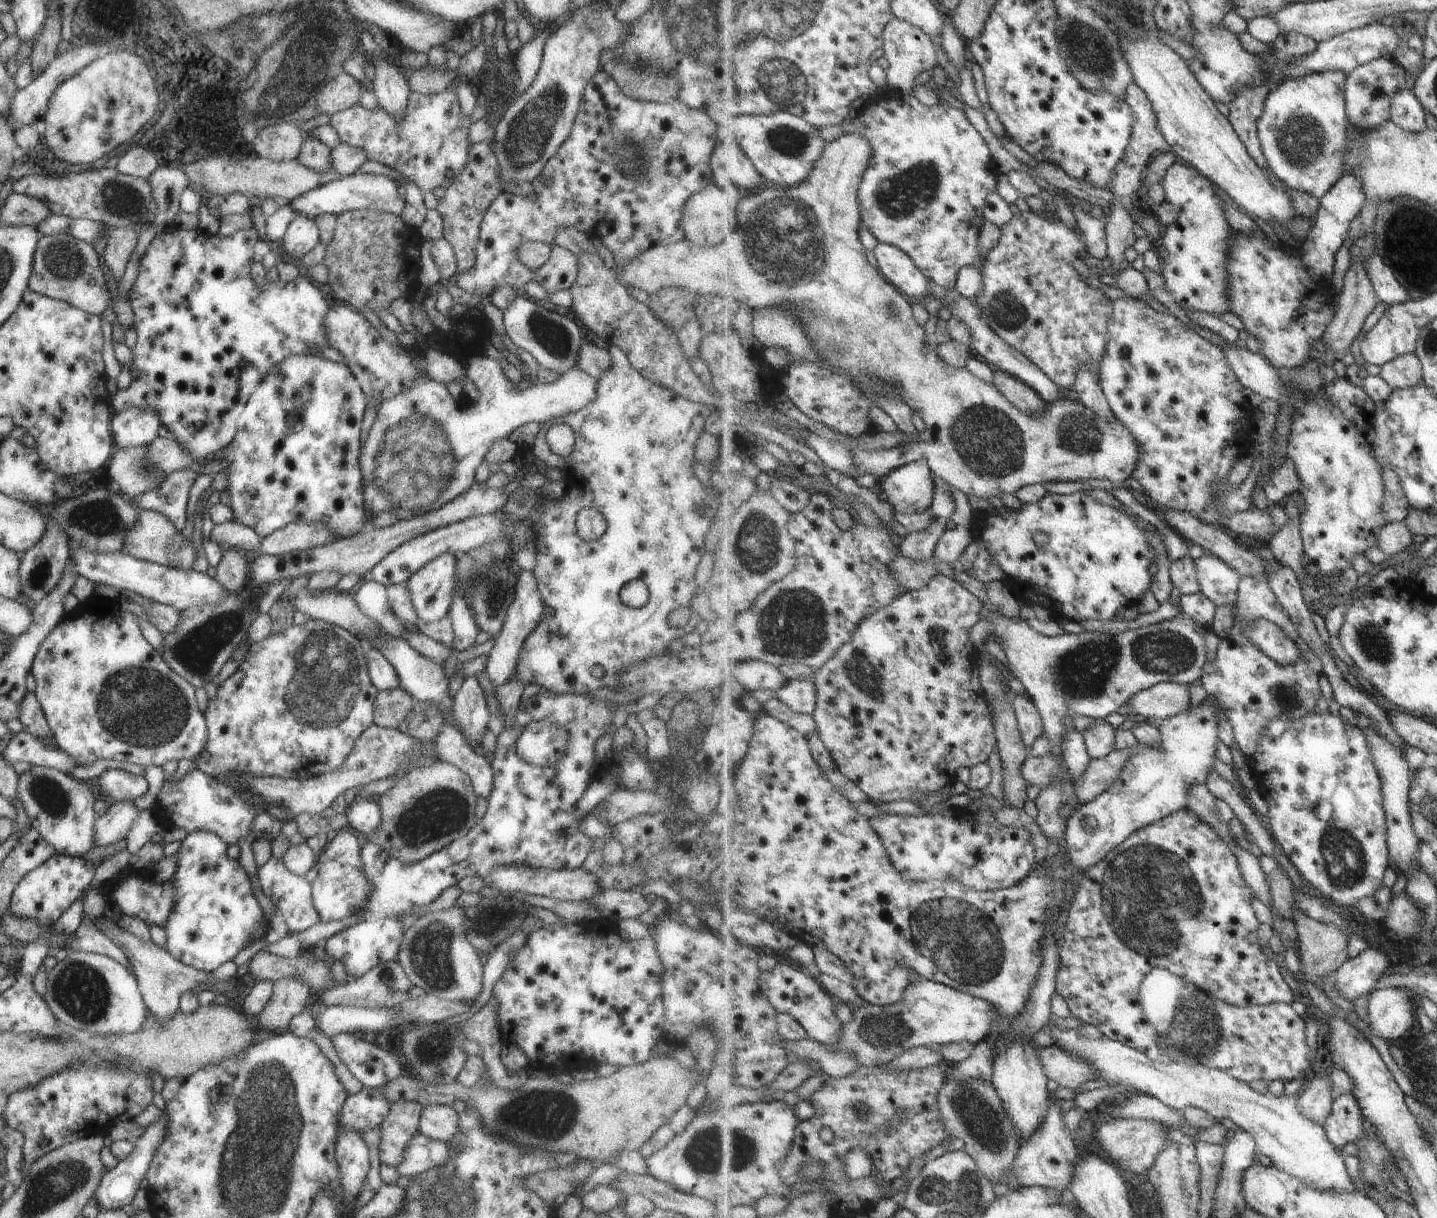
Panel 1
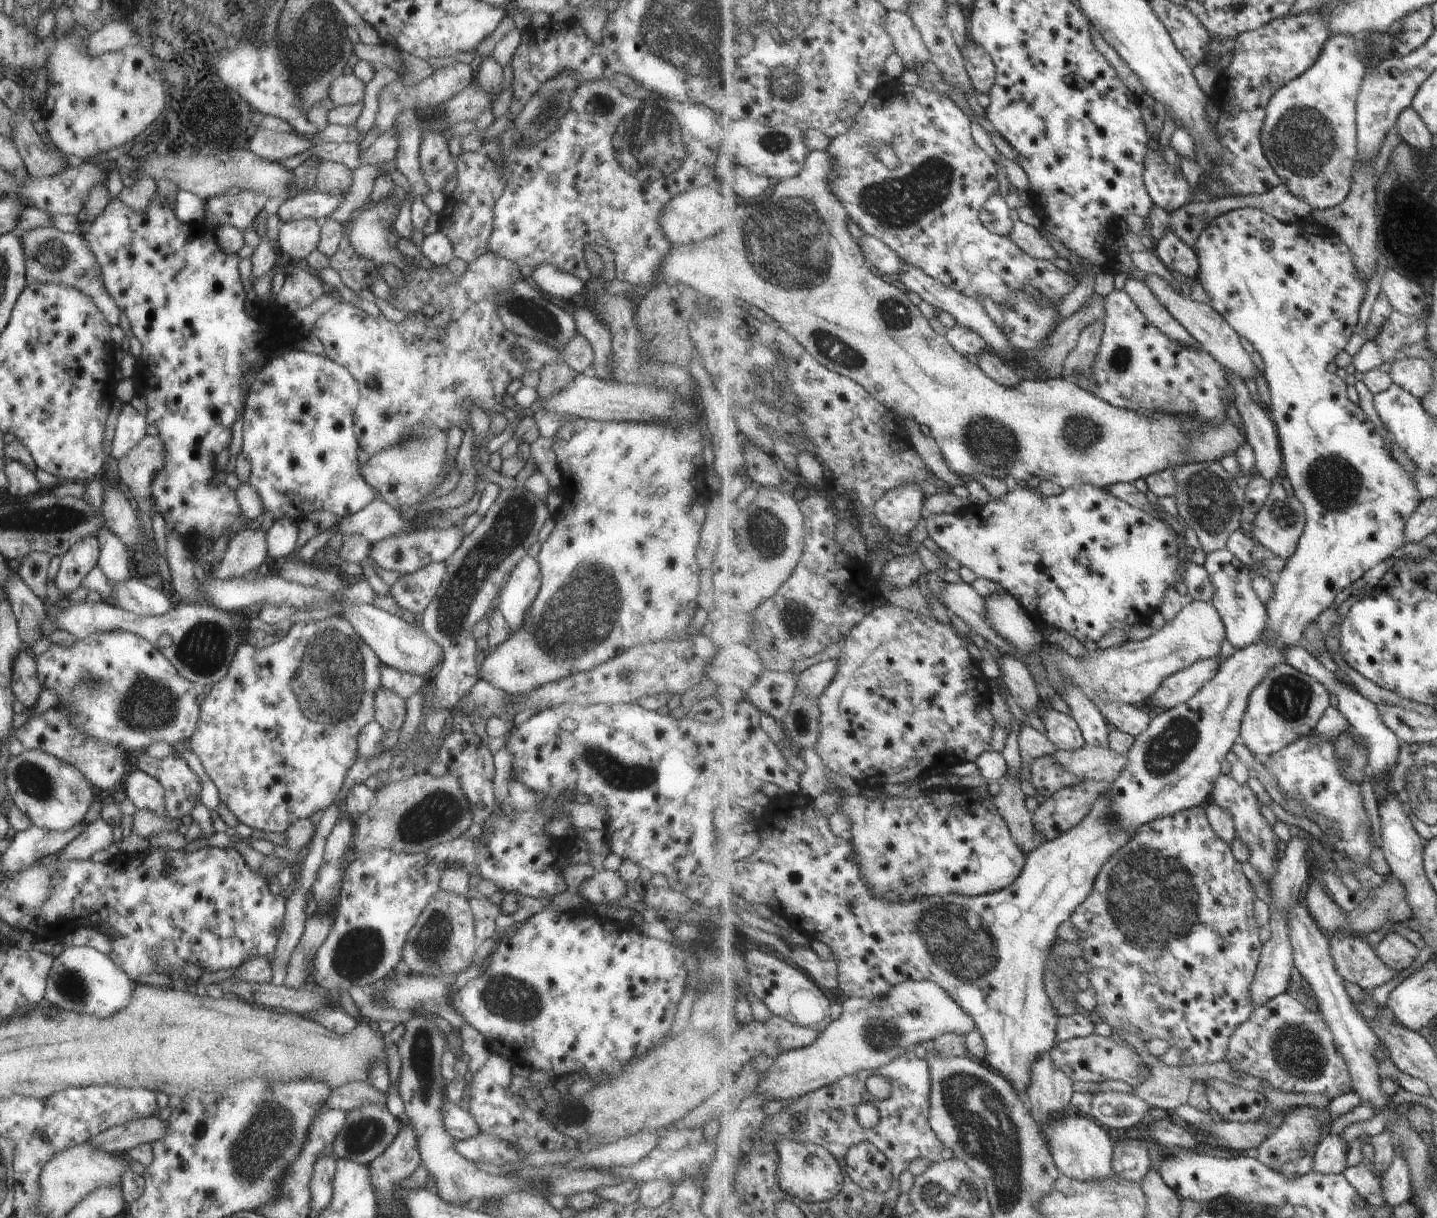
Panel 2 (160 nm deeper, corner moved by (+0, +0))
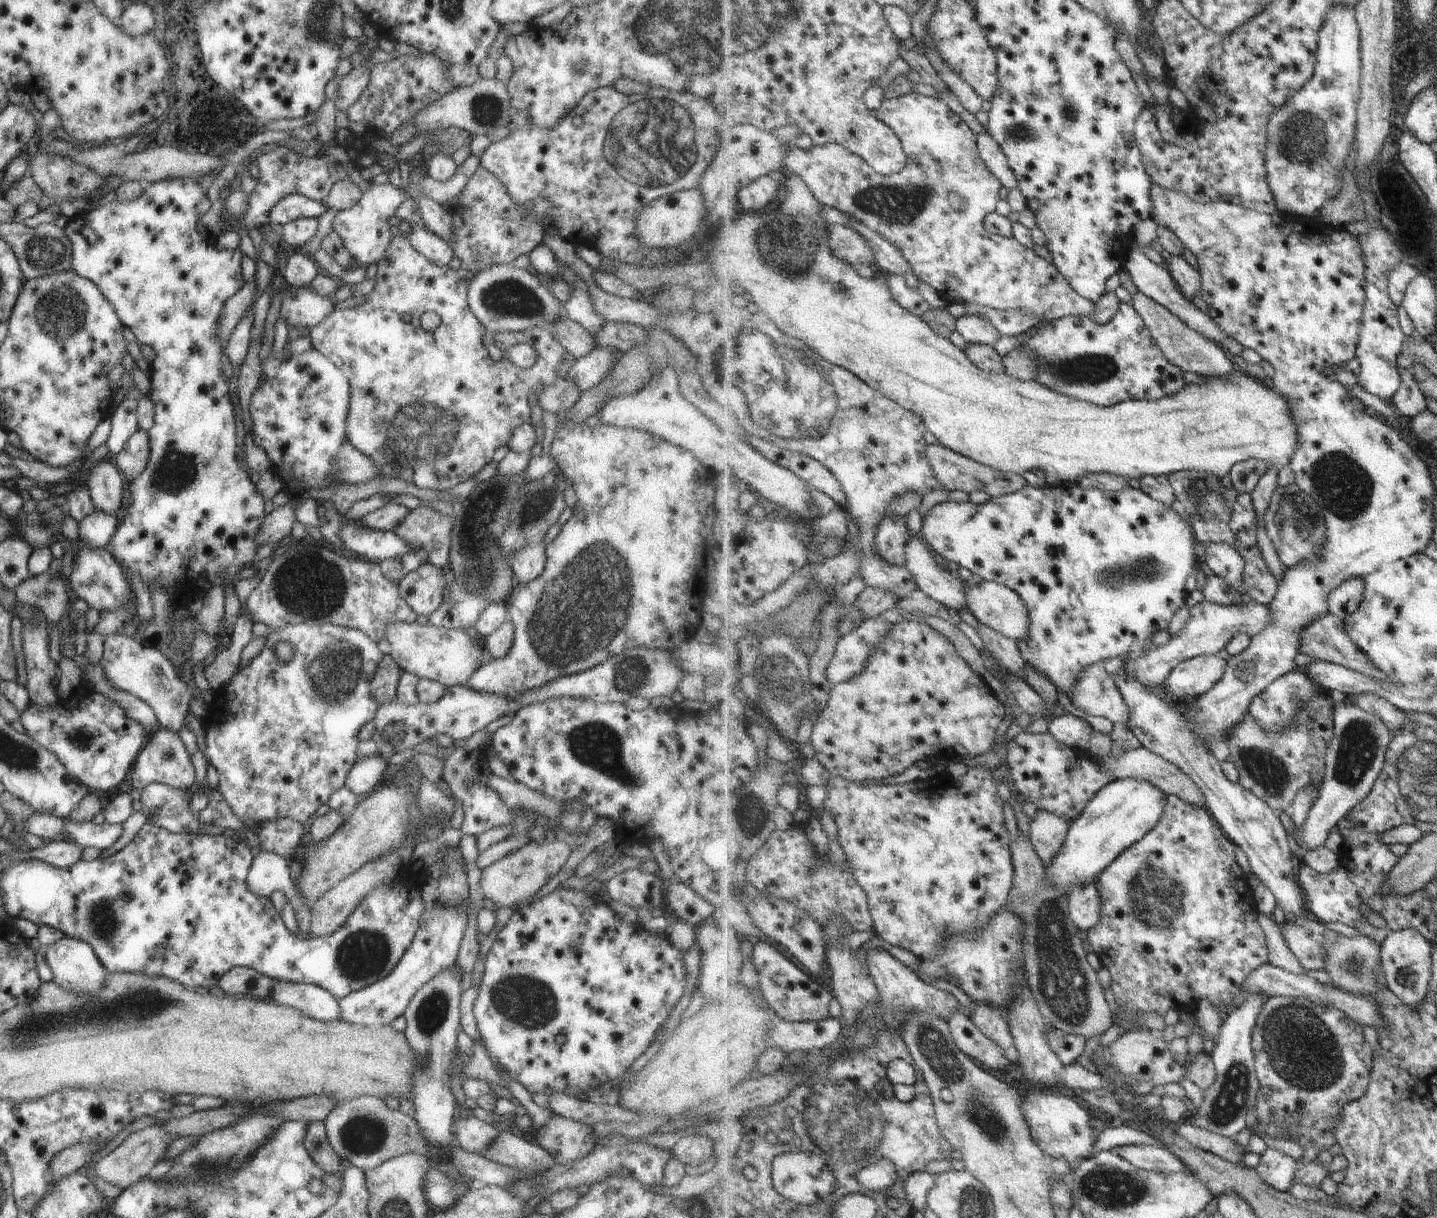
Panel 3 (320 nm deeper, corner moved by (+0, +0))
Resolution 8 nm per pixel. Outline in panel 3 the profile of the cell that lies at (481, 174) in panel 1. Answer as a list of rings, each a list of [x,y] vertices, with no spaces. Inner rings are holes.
[[[480,165],[469,176],[459,193],[459,204],[453,206],[448,213],[451,218],[451,234],[453,234],[450,245],[453,255],[461,261],[460,269],[465,268],[469,272],[481,271],[495,264],[511,264],[518,256],[529,253],[538,243],[542,243],[543,233],[541,226],[537,225],[537,218],[533,218],[533,214],[529,214],[529,210],[525,210],[523,206],[511,202],[509,194],[497,176],[487,172]]]

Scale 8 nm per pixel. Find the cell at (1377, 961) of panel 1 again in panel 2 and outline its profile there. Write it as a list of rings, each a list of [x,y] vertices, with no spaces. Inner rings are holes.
[[[1390,932],[1375,946],[1378,958],[1393,970],[1408,970],[1413,966],[1415,958],[1419,956],[1419,948],[1413,946],[1405,936],[1399,932]]]

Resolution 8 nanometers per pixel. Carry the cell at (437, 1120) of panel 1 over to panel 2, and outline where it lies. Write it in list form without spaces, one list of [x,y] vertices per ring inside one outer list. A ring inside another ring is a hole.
[[[445,1098],[441,1104],[441,1108],[439,1108],[439,1114],[441,1114],[439,1120],[441,1120],[445,1132],[454,1141],[471,1138],[471,1136],[476,1136],[479,1133],[477,1124],[473,1122],[473,1118],[471,1118],[469,1112],[461,1110],[458,1105],[453,1104],[453,1102]]]

